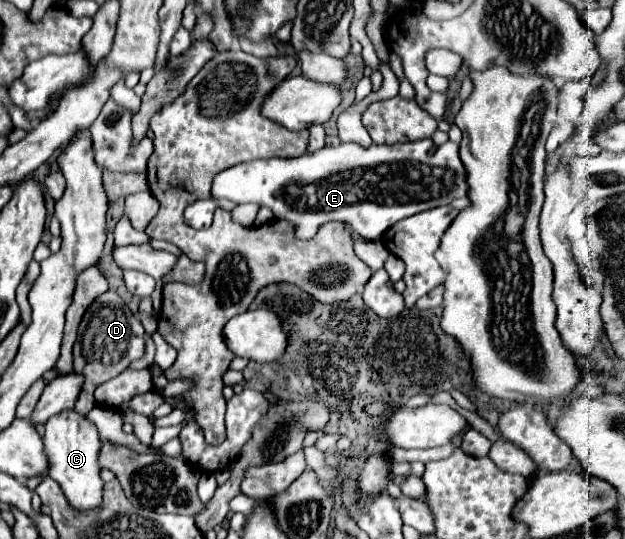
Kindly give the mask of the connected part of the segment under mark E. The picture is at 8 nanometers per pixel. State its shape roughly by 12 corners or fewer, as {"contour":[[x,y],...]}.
{"contour":[[341,143],[221,171],[213,197],[367,239],[467,195],[459,145]]}

